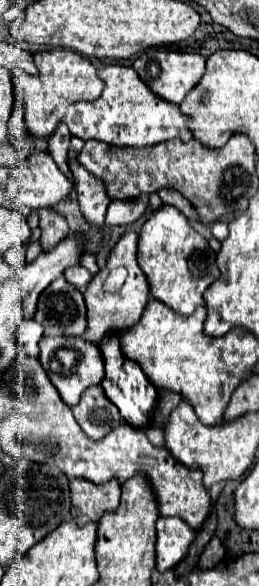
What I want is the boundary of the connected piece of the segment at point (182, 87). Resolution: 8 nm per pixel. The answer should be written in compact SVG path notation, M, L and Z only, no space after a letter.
M148 47L144 53L136 57L132 67L140 75L140 79L162 99L168 99L170 103L180 105L186 93L194 87L196 81L204 75L204 65L206 59L200 53L182 53L182 51L172 51L168 47Z

